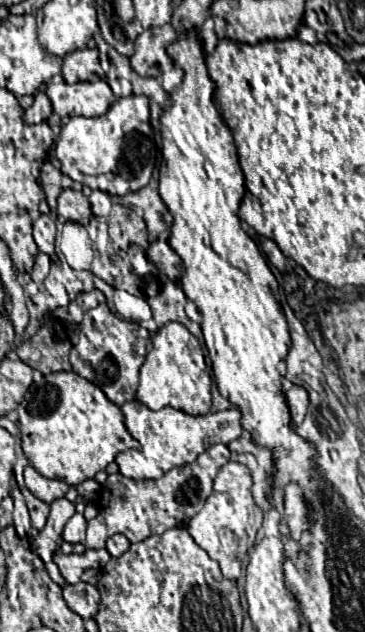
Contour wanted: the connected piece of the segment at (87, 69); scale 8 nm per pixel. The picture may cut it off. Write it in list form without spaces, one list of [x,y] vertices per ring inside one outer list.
[[[77,49],[67,53],[63,57],[63,79],[67,83],[105,79],[105,71],[99,65],[97,49]]]

